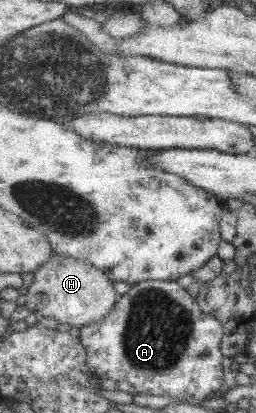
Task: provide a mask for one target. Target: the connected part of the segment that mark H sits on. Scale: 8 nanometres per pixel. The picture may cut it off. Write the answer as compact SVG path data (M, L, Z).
M53 253L52 258L34 271L25 306L38 317L53 317L59 323L82 328L88 323L105 319L114 310L120 297L113 282L92 263Z

